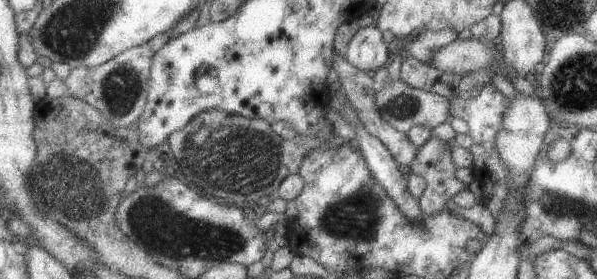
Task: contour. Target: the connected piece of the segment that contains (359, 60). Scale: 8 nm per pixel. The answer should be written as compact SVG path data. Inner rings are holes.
M374 24L355 35L349 43L347 59L357 68L373 74L389 61L392 52L383 37L383 30Z

